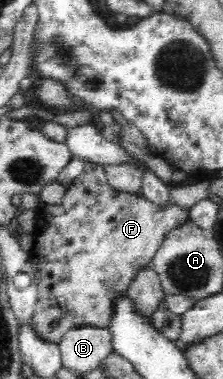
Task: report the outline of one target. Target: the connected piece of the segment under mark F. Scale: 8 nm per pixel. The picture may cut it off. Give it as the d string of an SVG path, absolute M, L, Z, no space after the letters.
M87 162L85 171L65 190L60 206L43 205L37 211L30 260L38 282L37 303L30 326L39 339L58 344L71 329L83 326L107 328L114 313L114 302L126 294L134 277L162 246L171 230L189 222L188 211L178 205L157 207L143 197L125 194L109 186L105 166Z

